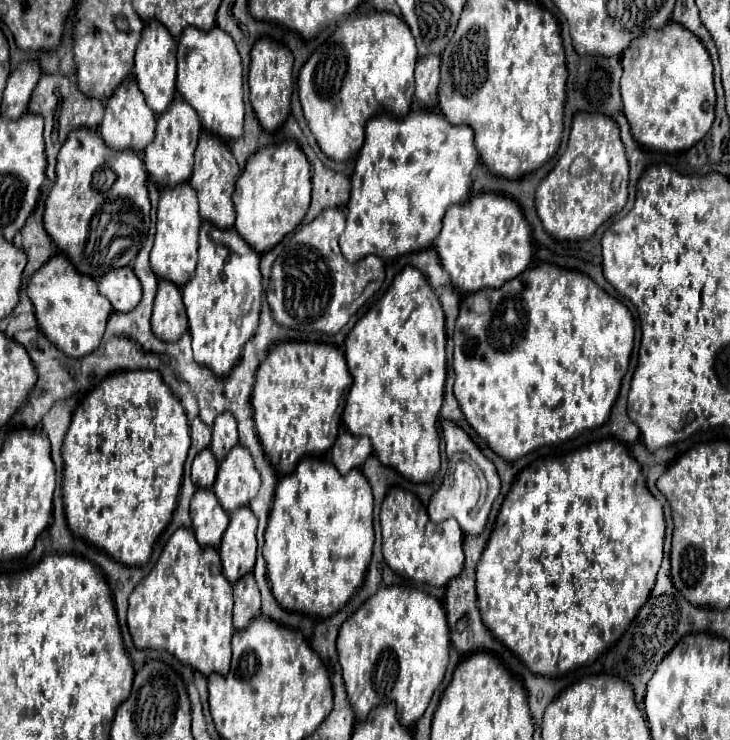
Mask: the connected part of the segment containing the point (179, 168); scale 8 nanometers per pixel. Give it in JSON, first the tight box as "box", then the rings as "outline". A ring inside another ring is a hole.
{"box":[144,97,202,187],"outline":[[[176,97],[172,105],[168,105],[168,109],[162,115],[158,115],[156,137],[144,149],[144,165],[154,183],[158,183],[160,187],[172,187],[188,181],[188,177],[192,175],[194,149],[200,137],[200,129],[202,127],[196,111],[182,97]]]}

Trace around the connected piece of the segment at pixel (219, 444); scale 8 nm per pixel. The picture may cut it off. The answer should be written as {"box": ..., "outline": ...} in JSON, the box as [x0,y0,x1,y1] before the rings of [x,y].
{"box":[210,413,238,461],"outline":[[[222,413],[220,417],[216,417],[214,425],[212,425],[212,443],[210,449],[212,453],[216,453],[216,459],[222,461],[228,455],[228,449],[232,449],[232,445],[238,443],[238,431],[236,431],[236,419],[232,417],[232,413]]]}

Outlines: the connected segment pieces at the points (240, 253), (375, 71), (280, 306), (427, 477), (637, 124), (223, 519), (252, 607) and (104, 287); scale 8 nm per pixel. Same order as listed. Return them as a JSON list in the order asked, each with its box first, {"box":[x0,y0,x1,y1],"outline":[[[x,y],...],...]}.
[{"box":[182,221,262,375],"outline":[[[210,221],[200,227],[198,267],[182,287],[182,297],[190,321],[194,359],[216,375],[230,373],[242,355],[244,345],[258,327],[262,275],[260,255],[232,229],[220,229]]]},{"box":[298,11,418,161],"outline":[[[370,11],[356,17],[348,17],[336,25],[326,43],[322,43],[302,65],[298,75],[298,95],[304,109],[308,127],[318,141],[320,149],[334,161],[352,159],[362,145],[366,121],[380,109],[404,117],[410,111],[414,95],[414,65],[418,53],[412,41],[412,33],[404,21],[388,11]]]},{"box":[266,209,384,333],"outline":[[[324,209],[312,223],[284,239],[266,293],[276,321],[302,331],[338,333],[348,323],[350,315],[380,289],[384,281],[384,263],[380,257],[369,255],[356,265],[344,261],[338,245],[344,227],[344,209]]]},{"box":[342,267,446,483],"outline":[[[406,267],[396,275],[382,299],[358,319],[346,337],[344,355],[352,375],[352,387],[342,415],[348,431],[370,437],[382,465],[396,469],[414,483],[432,481],[434,473],[440,469],[438,415],[446,381],[446,329],[438,295],[418,269]]]},{"box":[620,23,714,151],"outline":[[[666,23],[662,29],[648,29],[642,33],[622,55],[624,75],[620,79],[620,91],[624,101],[624,115],[630,123],[632,137],[648,149],[654,151],[686,151],[696,145],[712,127],[714,121],[714,79],[712,61],[704,45],[694,33],[688,33],[682,25]]]},{"box":[190,489,228,545],"outline":[[[198,489],[192,497],[190,505],[192,515],[192,529],[196,533],[196,539],[200,545],[220,545],[220,537],[224,535],[224,529],[228,527],[228,513],[224,513],[222,505],[216,501],[216,495],[212,489]]]},{"box":[233,573,260,629],"outline":[[[252,573],[234,583],[233,596],[233,625],[236,629],[244,629],[244,625],[248,625],[252,617],[260,615],[260,591],[256,589]]]},{"box":[100,267,142,311],"outline":[[[132,267],[112,269],[100,279],[100,293],[108,297],[114,311],[132,311],[142,299],[142,285]]]}]

